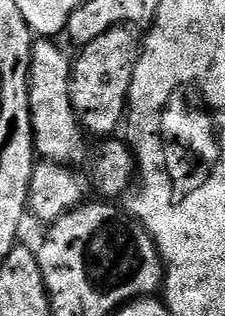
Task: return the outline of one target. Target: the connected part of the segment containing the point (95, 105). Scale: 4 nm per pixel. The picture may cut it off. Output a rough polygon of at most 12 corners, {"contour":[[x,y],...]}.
{"contour":[[124,26],[80,47],[69,95],[90,135],[126,121],[143,49]]}

